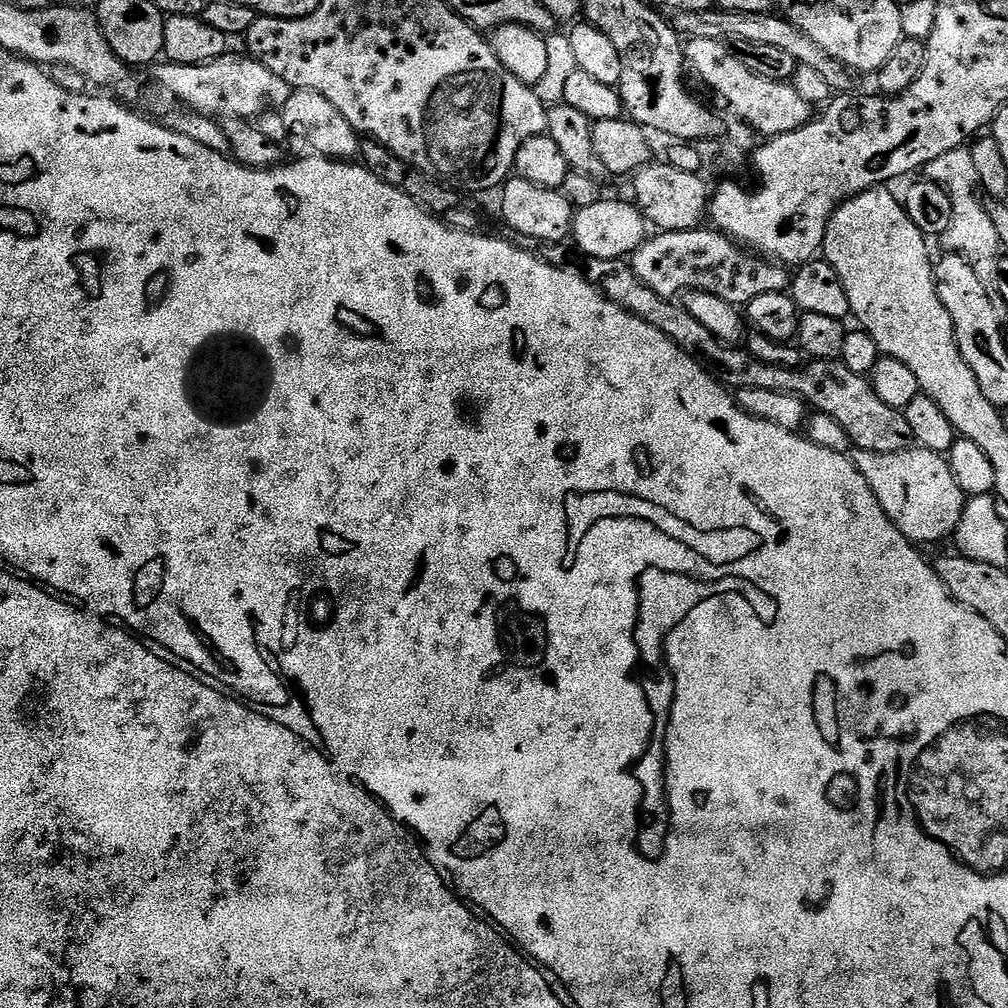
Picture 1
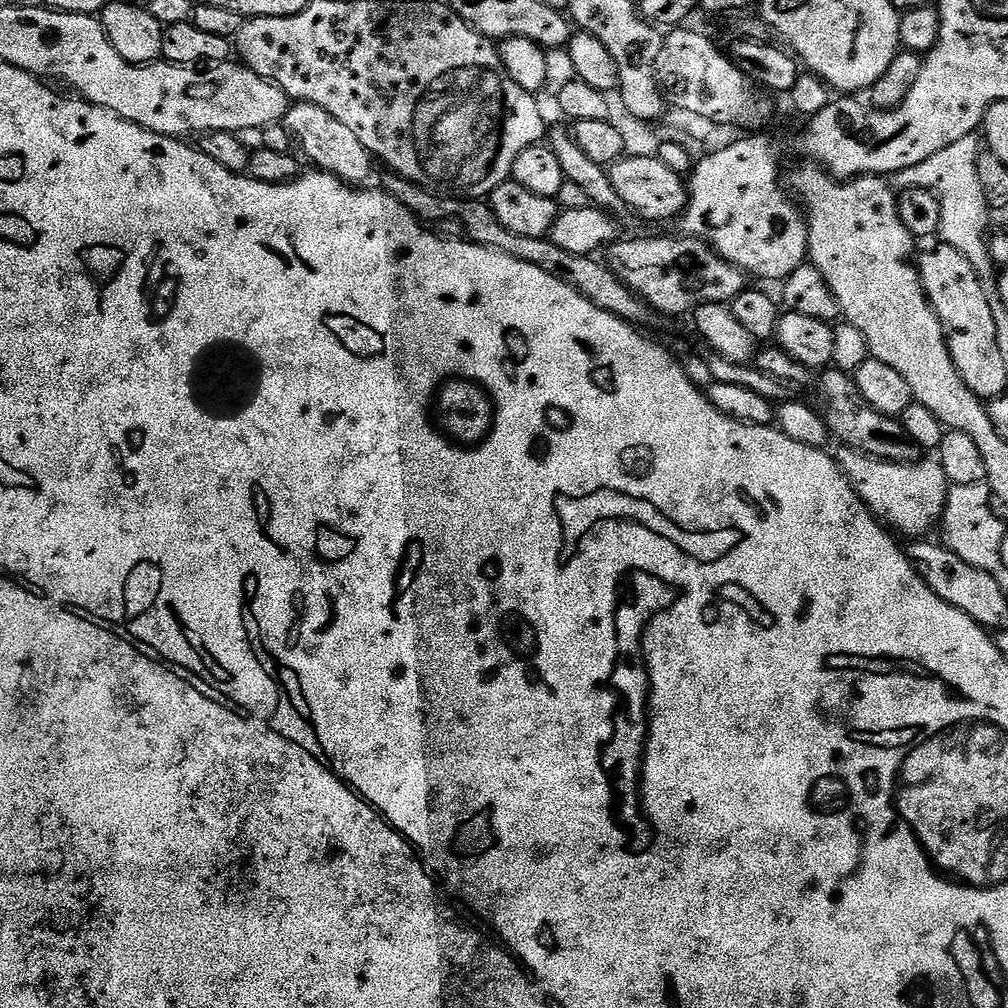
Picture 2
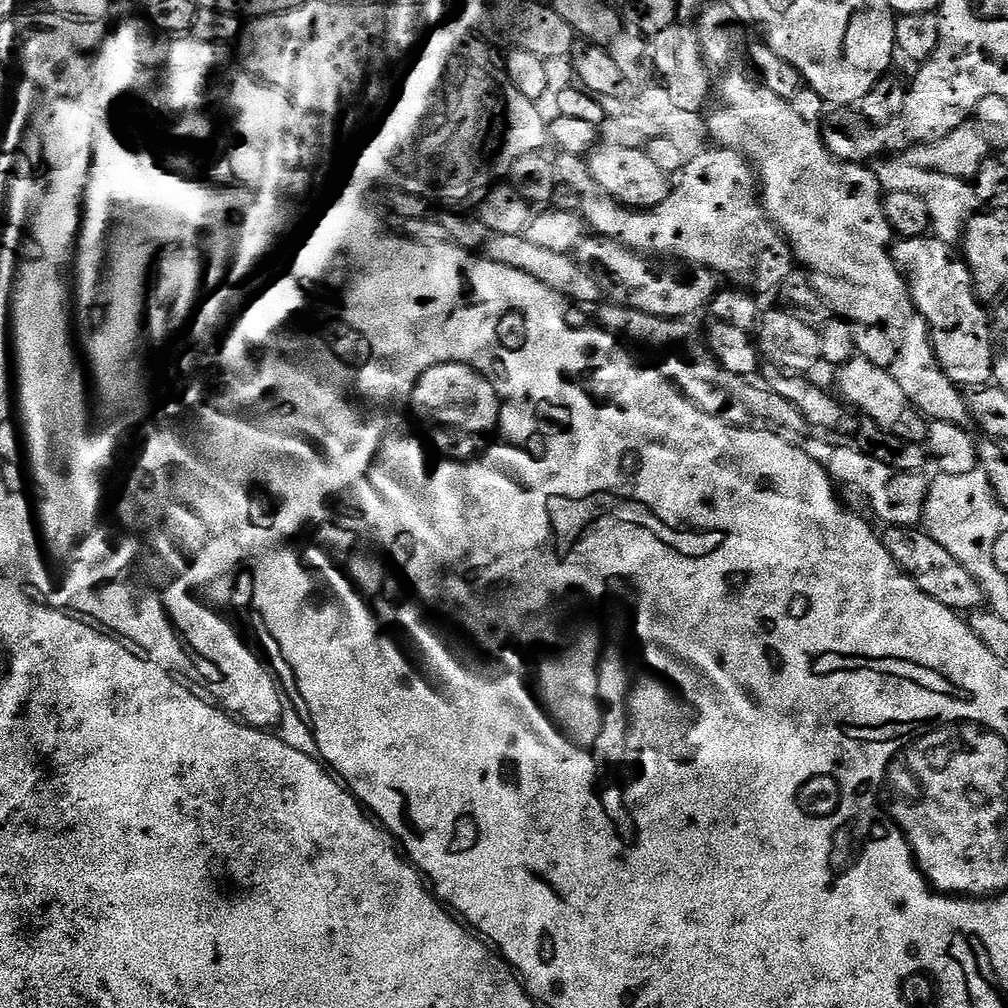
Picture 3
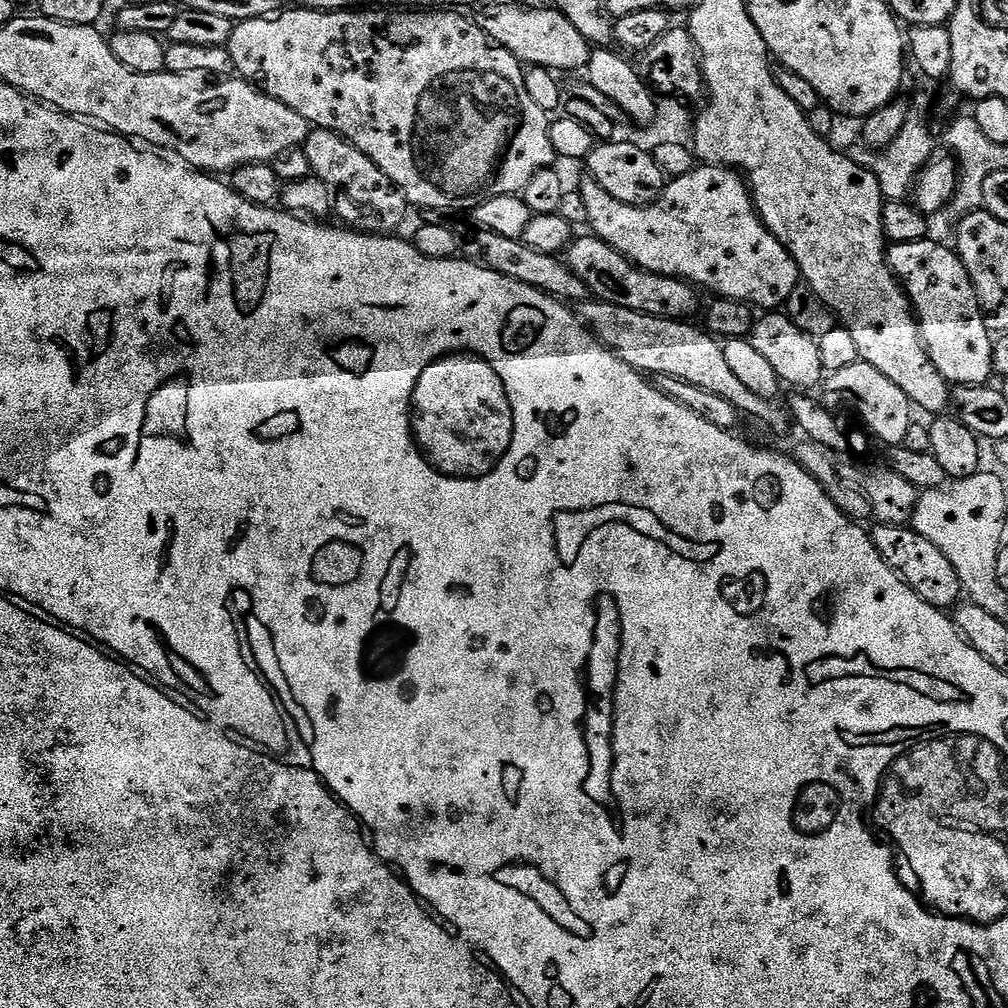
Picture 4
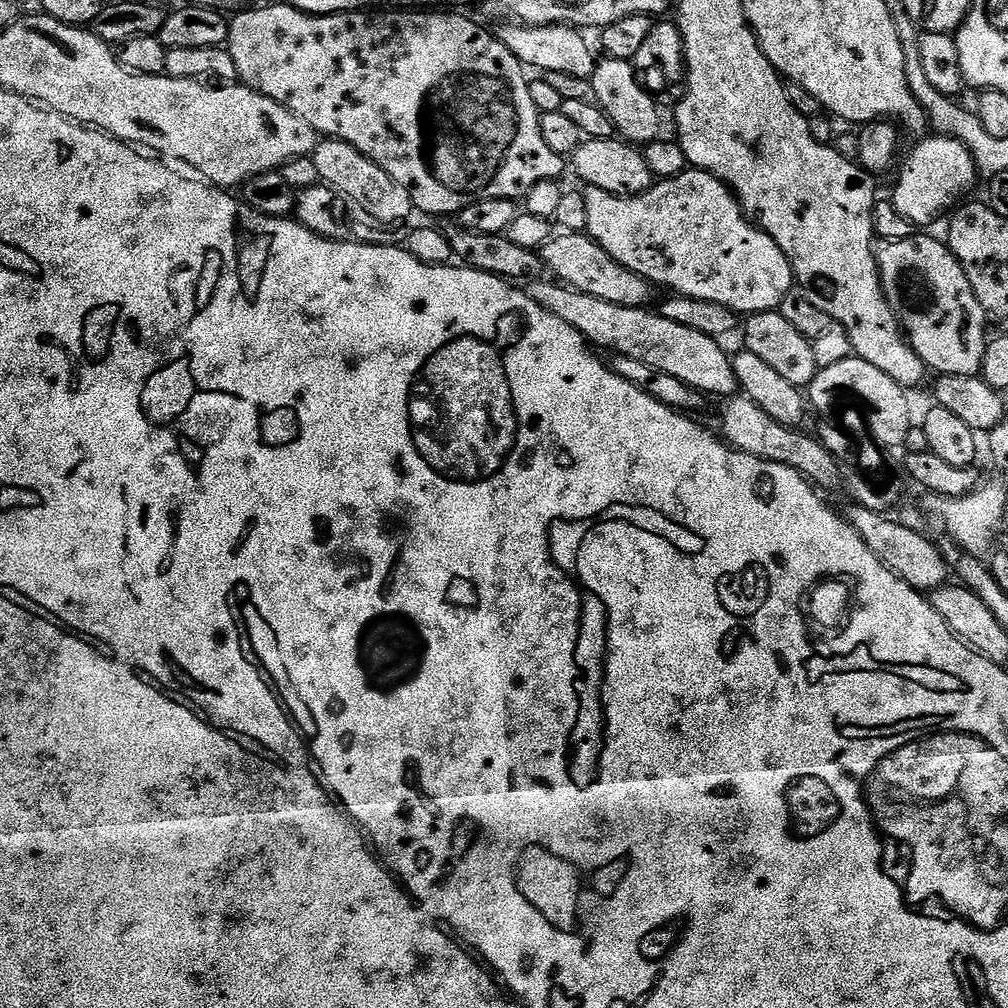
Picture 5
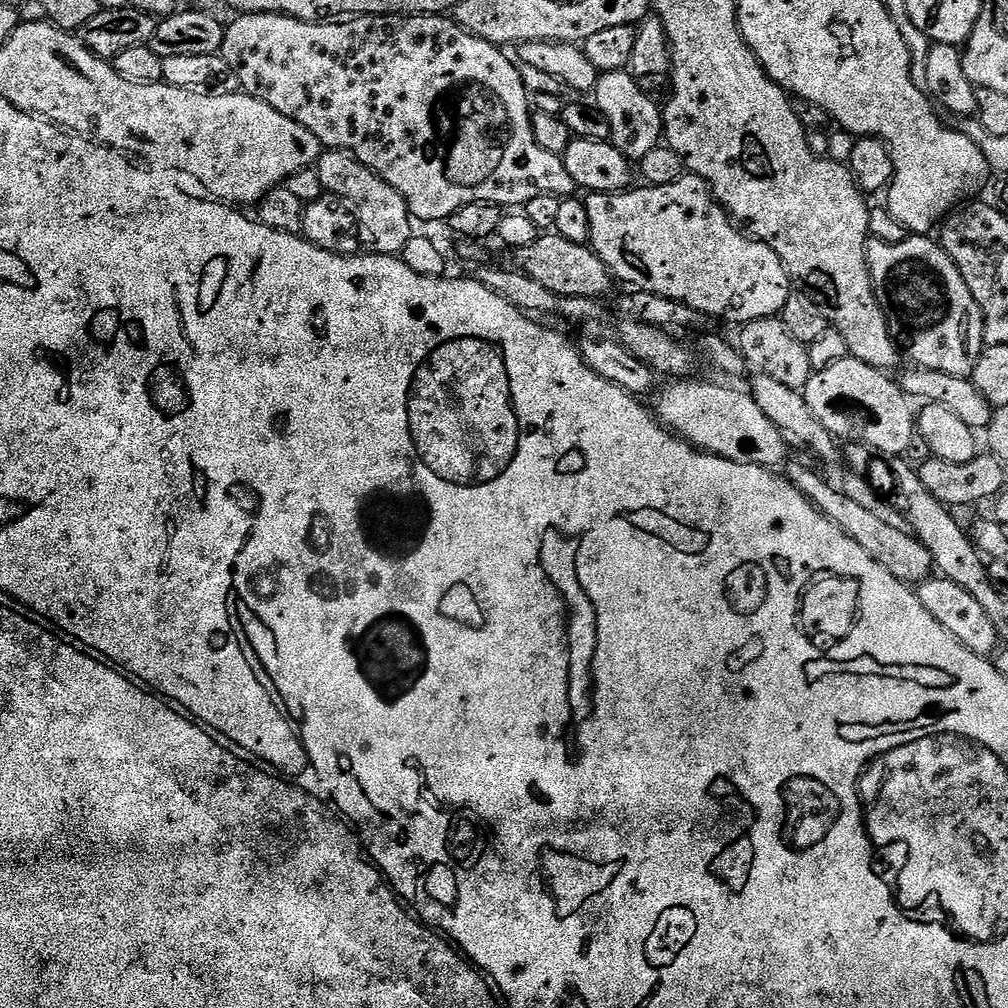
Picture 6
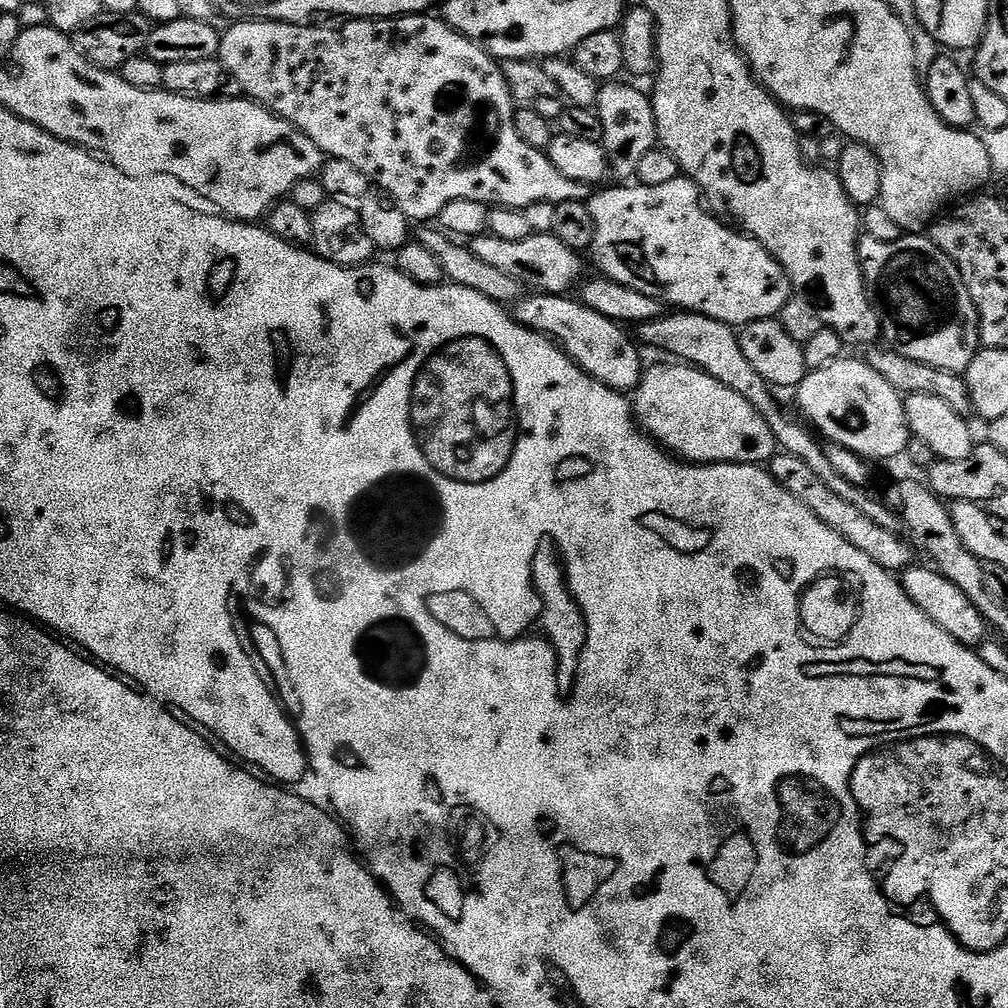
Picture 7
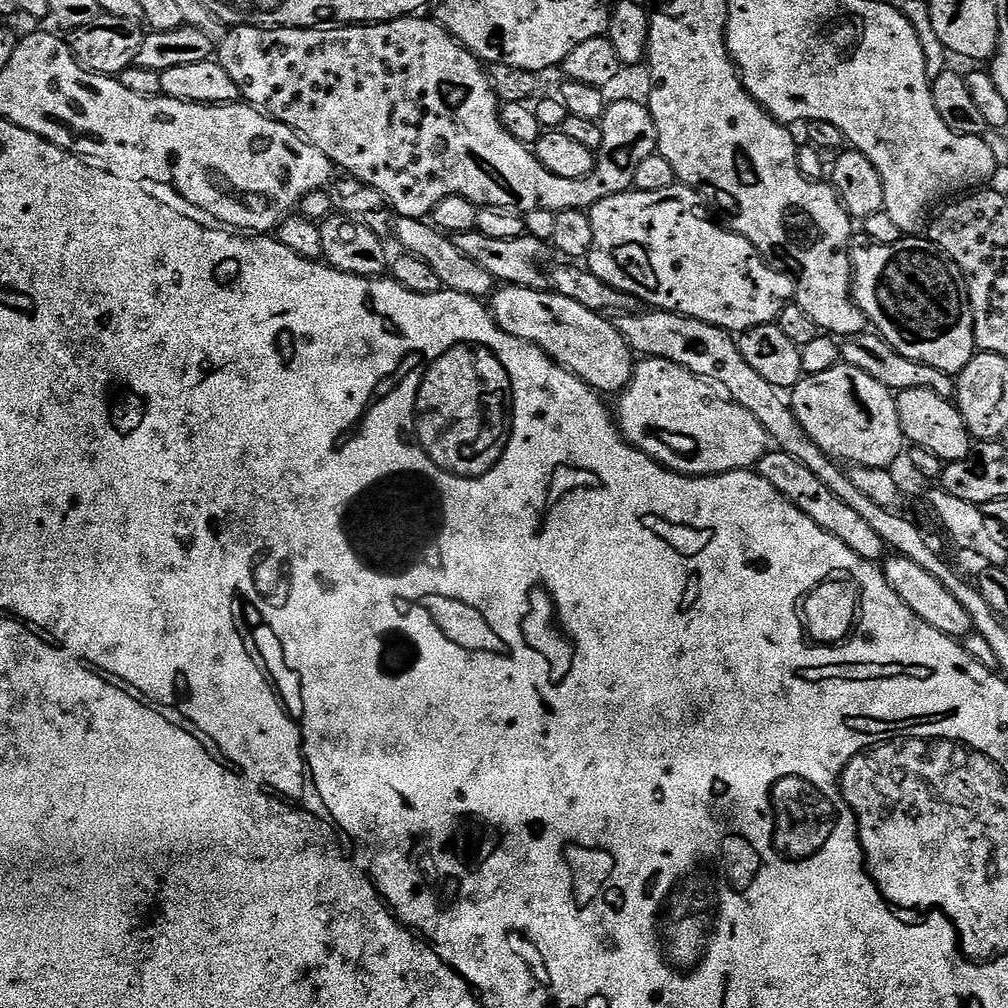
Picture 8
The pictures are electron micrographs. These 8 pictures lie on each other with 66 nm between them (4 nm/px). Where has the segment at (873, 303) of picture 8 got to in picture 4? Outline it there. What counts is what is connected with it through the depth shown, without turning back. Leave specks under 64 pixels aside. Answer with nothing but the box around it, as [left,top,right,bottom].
[886,239,994,386]

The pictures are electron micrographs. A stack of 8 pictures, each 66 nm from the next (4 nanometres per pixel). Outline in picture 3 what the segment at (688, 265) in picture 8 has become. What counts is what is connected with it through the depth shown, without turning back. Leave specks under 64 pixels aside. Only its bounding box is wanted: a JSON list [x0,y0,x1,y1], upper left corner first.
[558,146,794,294]

